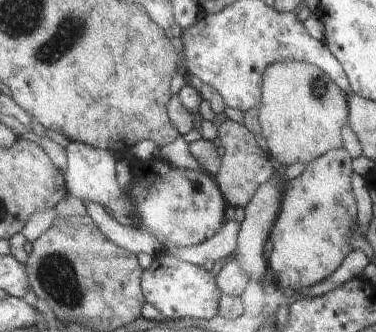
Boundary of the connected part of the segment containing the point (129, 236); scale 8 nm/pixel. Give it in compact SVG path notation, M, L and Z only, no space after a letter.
M87 202L89 216L101 229L101 232L114 245L126 251L146 254L152 258L155 253L164 252L159 243L151 236L147 229L140 229L139 232L134 227L126 227L114 221L112 214L104 210L104 206L99 203Z

